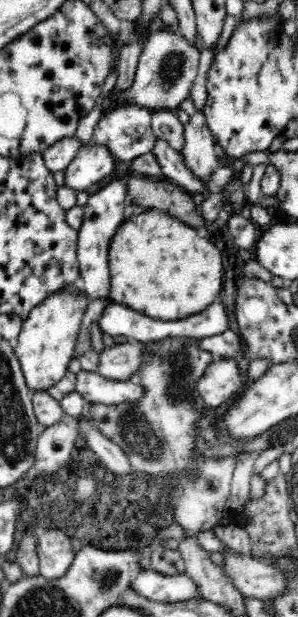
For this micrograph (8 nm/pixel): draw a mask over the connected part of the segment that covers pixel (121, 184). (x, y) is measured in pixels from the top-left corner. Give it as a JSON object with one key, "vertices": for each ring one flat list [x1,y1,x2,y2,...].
{"vertices":[[122,178,111,181,95,194,88,196,87,203,83,206,84,216,81,227,77,229,77,262,81,273,80,283,83,292,91,299,107,298,109,295,109,263,107,263,107,250,115,230,125,220,125,196,129,192,127,180]]}

